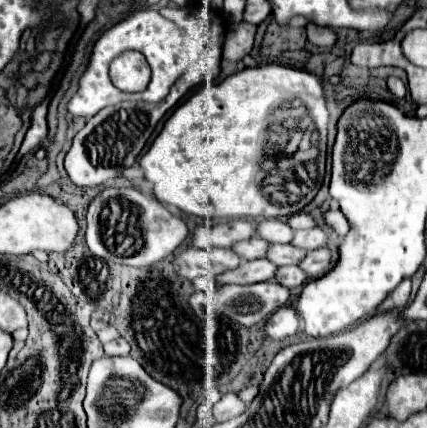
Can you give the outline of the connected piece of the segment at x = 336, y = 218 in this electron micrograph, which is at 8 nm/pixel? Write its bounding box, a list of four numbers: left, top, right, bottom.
[324,209,350,239]

